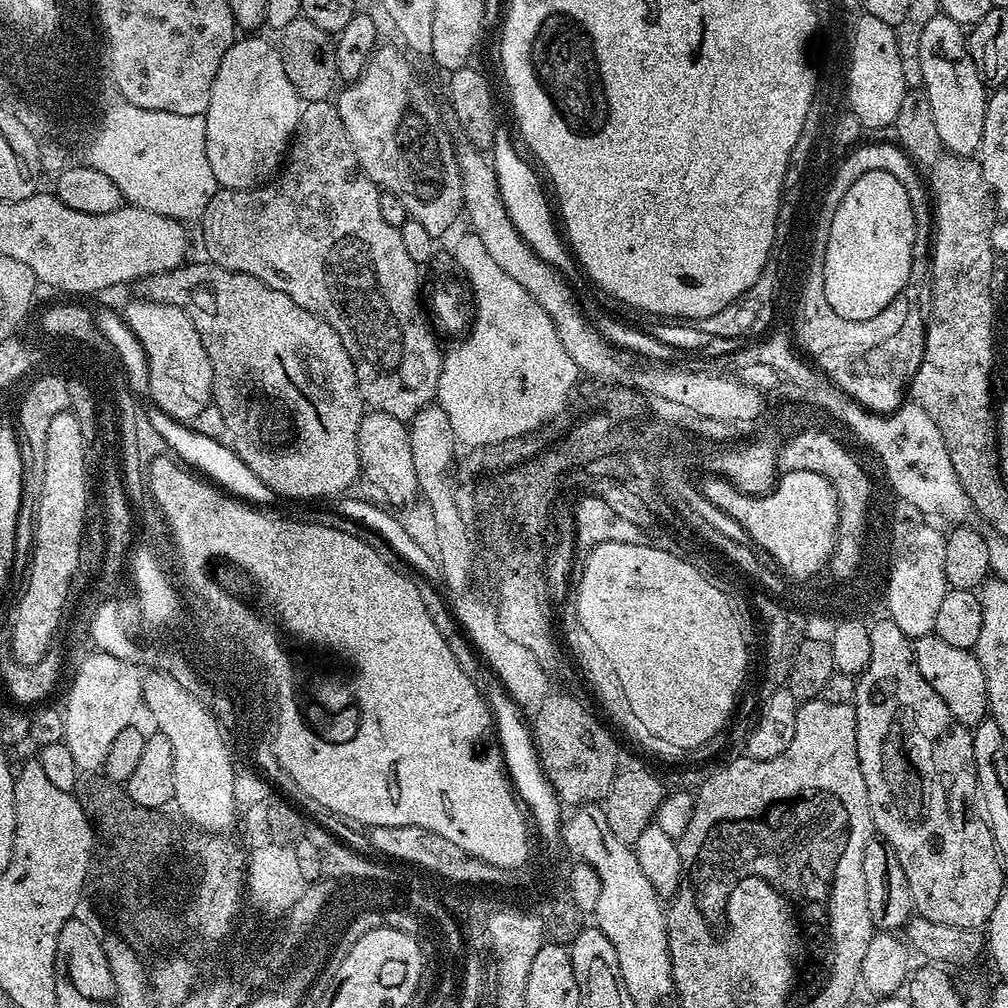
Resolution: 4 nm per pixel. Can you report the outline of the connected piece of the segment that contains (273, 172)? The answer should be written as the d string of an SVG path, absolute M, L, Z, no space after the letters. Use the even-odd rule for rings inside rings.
M256 34L249 40L237 39L226 50L210 90L210 106L204 116L206 122L206 158L210 158L210 170L221 188L255 188L275 177L285 163L293 136L296 135L302 101L294 90L294 82L286 78L282 58L277 45L268 40L259 40Z

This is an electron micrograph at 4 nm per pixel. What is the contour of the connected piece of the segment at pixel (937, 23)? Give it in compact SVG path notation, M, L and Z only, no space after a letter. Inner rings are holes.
M943 14L930 19L919 39L918 62L918 80L924 83L922 90L930 98L941 145L953 156L975 157L982 142L989 93L978 74L978 66L974 66L974 58L970 58L965 29Z

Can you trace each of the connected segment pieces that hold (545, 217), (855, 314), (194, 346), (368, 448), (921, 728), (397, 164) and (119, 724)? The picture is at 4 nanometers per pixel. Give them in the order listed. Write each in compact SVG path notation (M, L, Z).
M504 134L497 135L496 141L492 143L490 159L494 166L494 174L498 178L498 190L502 190L502 202L506 202L506 214L510 222L514 222L518 234L526 238L526 242L534 250L534 254L538 254L538 258L542 258L562 273L571 273L572 264L574 268L574 253L554 219L553 205L550 200L548 205L548 200L544 197L544 188L536 177L537 169L520 157L519 150L504 137Z
M886 170L862 174L846 191L834 214L825 250L826 302L838 318L875 321L896 304L896 296L914 276L912 247L916 223L906 186Z
M135 299L122 308L122 317L145 350L149 368L146 388L149 393L152 392L151 403L175 420L190 422L200 410L213 403L212 371L206 346L202 346L202 338L192 324L168 324L168 316L181 315L178 306Z
M375 410L365 411L358 426L358 458L363 479L368 479L393 504L393 509L412 504L420 496L418 474L414 470L414 450L410 450L408 430L409 425L405 421Z
M883 618L875 625L874 623L869 627L870 634L870 662L866 666L866 670L859 673L856 682L856 698L854 707L856 710L856 733L858 734L858 762L862 766L862 778L866 778L866 790L868 791L868 801L870 802L870 814L872 815L873 829L878 833L881 840L887 842L892 847L894 854L898 858L898 862L902 862L902 870L906 870L906 882L910 882L910 890L908 894L912 896L912 907L919 915L930 918L930 922L942 922L942 926L958 926L959 928L980 928L987 925L990 914L994 914L994 906L998 906L998 898L1006 891L1006 878L1002 874L1002 866L1000 865L1000 856L996 853L996 843L992 837L992 829L988 827L987 823L976 820L968 820L968 816L964 813L964 799L967 798L968 792L975 793L978 788L978 781L976 778L976 767L974 766L974 746L972 745L972 733L968 727L962 722L958 722L954 718L954 714L950 714L950 710L946 710L946 702L942 702L942 698L938 698L938 694L934 694L934 686L930 686L930 682L926 682L926 678L922 678L922 670L918 670L916 659L912 653L913 641L902 630L898 630L898 626L890 618Z
M377 47L366 62L366 70L362 70L357 80L345 83L339 89L334 103L342 118L342 126L346 126L346 134L350 134L350 146L354 146L354 154L358 154L362 170L376 183L377 188L394 194L394 198L406 206L409 217L422 222L422 226L426 226L434 238L440 238L456 219L461 219L464 187L460 181L454 140L448 137L428 97L427 86L420 81L411 62L398 49Z
M93 651L85 655L79 662L80 669L72 680L72 689L68 692L68 701L62 705L64 717L64 738L62 743L74 754L74 762L81 773L100 772L106 762L106 754L110 754L110 746L124 728L133 723L136 711L142 708L141 696L143 694L142 672L137 665L122 658L112 657L108 653Z

